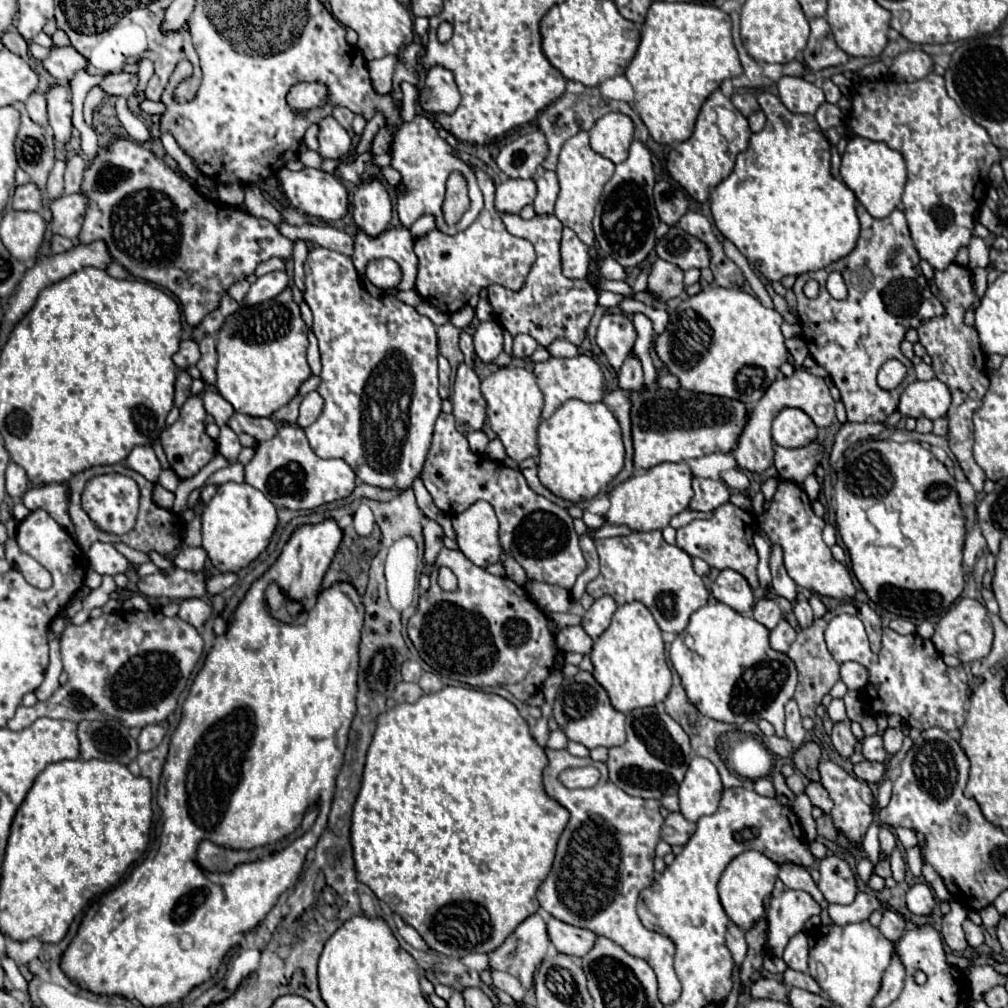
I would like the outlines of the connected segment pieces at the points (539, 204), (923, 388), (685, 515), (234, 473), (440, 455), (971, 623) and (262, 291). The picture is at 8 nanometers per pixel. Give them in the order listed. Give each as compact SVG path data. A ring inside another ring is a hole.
M541 169L539 175L535 177L535 183L537 183L537 197L533 203L535 211L539 215L541 213L553 213L553 205L555 205L557 193L559 193L559 183L557 183L555 171Z
M929 379L907 385L907 389L899 397L897 411L903 417L937 419L945 417L949 405L951 405L949 389L939 379Z
M685 509L683 513L679 513L679 515L675 515L673 519L671 519L671 527L675 527L675 529L679 529L679 527L685 527L691 519L697 519L697 517L701 517L701 519L707 519L707 517L711 517L711 513L703 513L703 515L699 515L697 511L689 511L689 509Z
M233 463L233 465L225 467L225 469L215 471L215 473L205 481L205 485L221 485L221 483L227 483L227 481L243 483L243 465L241 465L241 463Z
M441 413L437 417L431 449L427 453L421 477L433 497L433 503L445 515L455 515L455 511L463 511L475 501L491 503L501 523L499 541L503 553L513 557L525 569L531 581L571 589L579 573L587 567L579 549L579 537L573 529L571 515L545 497L533 493L517 469L475 455L467 447L465 435L455 429L453 415Z
M969 597L957 601L955 607L951 607L937 623L935 635L931 637L931 641L941 655L955 655L963 663L981 659L983 655L987 655L987 651L991 651L991 643L993 643L993 629L991 629L991 621L987 617L985 607L979 601L969 599ZM963 635L967 635L967 643L961 643Z
M273 271L273 273L267 273L263 277L259 277L247 297L243 299L243 305L255 305L255 303L263 303L267 299L273 299L275 295L279 295L285 287L289 285L289 277L285 271Z

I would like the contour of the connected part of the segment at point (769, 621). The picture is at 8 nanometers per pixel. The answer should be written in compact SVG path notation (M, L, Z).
M759 599L753 607L753 619L757 623L761 623L763 627L767 627L769 631L777 627L777 623L781 621L781 611L779 605L771 599Z

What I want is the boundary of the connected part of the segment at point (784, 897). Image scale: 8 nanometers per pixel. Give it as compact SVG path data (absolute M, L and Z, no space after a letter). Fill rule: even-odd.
M785 889L781 895L773 897L771 905L767 907L767 945L771 955L781 957L789 939L803 929L809 917L819 913L819 903L805 891Z

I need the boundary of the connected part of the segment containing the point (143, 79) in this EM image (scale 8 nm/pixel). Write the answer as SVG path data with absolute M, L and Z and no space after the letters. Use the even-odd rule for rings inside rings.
M143 59L143 61L139 63L139 85L137 85L135 93L143 93L143 91L145 91L147 81L151 79L151 75L153 75L153 63L151 63L149 59Z

